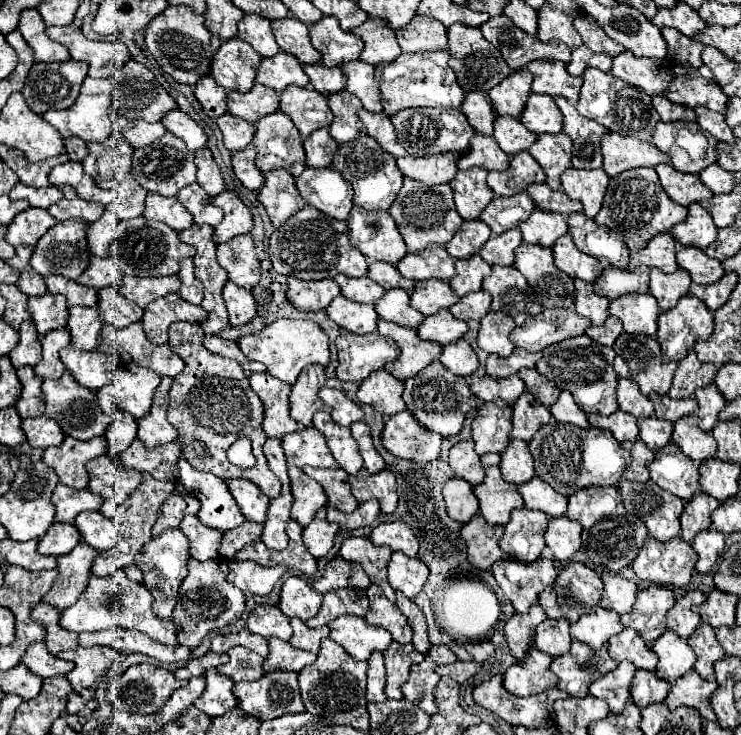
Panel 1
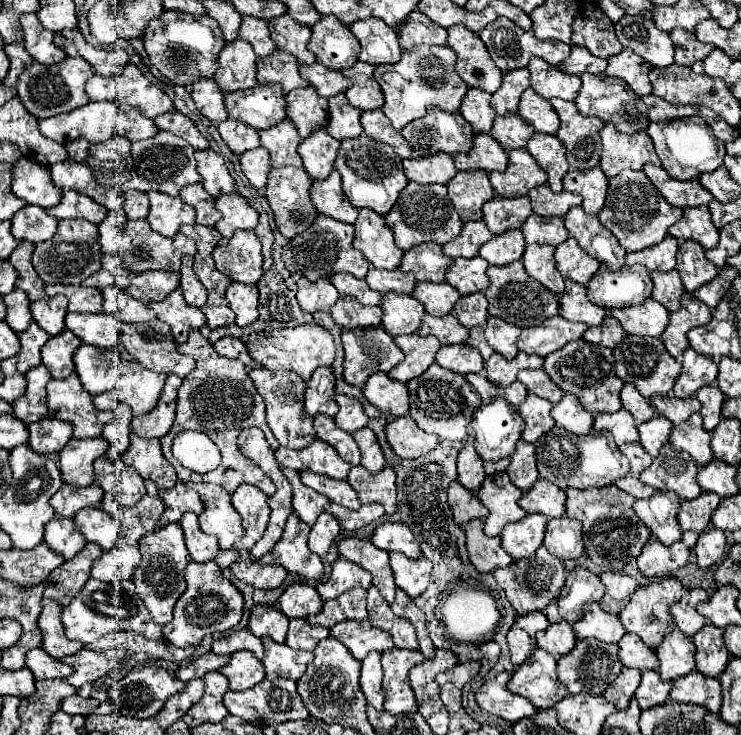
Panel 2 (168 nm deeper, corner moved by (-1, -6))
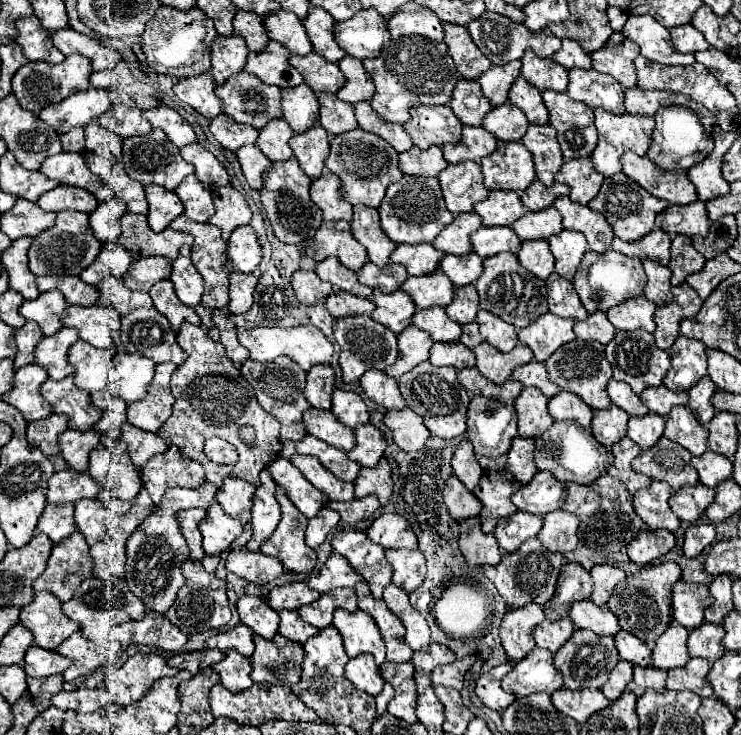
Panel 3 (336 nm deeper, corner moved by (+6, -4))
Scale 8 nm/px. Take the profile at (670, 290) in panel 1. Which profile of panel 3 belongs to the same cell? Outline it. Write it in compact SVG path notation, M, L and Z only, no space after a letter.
M644 261L644 271L648 275L648 283L644 289L646 299L656 303L658 307L672 303L672 291L670 291L670 269L656 263L656 261Z

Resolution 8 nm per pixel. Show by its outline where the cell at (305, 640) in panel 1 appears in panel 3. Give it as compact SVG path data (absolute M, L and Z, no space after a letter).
M280 611L280 631L278 633L286 637L288 641L296 641L302 645L308 637L316 635L318 629L302 621L298 611Z

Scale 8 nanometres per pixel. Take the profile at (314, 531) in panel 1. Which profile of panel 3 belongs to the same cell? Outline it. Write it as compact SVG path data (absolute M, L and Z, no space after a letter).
M328 507L320 509L320 513L308 521L306 527L306 545L310 549L318 549L318 545L324 543L326 535L336 527L336 523L340 521L340 515Z

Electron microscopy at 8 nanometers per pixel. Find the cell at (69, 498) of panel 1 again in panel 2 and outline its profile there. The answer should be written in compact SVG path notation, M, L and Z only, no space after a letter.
M63 483L61 489L51 497L51 505L59 517L75 517L75 513L83 507L97 505L103 499L103 489L99 485L89 487L75 487Z

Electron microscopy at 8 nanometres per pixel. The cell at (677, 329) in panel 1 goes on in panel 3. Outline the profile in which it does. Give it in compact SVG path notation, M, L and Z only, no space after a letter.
M684 283L680 287L672 289L674 297L678 297L684 291L690 295L688 303L678 305L678 301L674 299L670 305L656 309L656 315L654 315L654 321L656 321L654 337L656 337L656 347L658 349L670 349L672 343L676 341L676 337L680 335L680 321L684 317L694 317L700 311L700 307L702 307L702 299L694 293L694 289L690 285Z

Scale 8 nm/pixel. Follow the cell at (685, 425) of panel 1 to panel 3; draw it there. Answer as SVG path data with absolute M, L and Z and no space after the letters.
M676 405L672 413L666 417L664 437L670 441L676 441L692 455L702 455L704 451L708 451L706 427L700 425L694 413L684 405Z

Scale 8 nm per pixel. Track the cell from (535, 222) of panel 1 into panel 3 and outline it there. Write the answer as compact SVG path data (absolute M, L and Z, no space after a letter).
M548 207L536 213L524 213L512 229L518 233L518 237L524 241L528 239L548 239L562 231L562 217L556 211L556 207Z

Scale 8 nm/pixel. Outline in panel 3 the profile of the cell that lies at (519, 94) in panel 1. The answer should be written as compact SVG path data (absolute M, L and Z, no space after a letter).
M512 61L508 65L492 65L480 79L480 87L484 97L494 105L502 105L508 101L508 91L514 83L514 79L520 75L520 61Z

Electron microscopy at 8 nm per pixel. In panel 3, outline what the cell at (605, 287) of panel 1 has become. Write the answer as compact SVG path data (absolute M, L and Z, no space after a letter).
M592 251L584 253L580 267L576 271L576 277L574 277L574 289L590 315L596 311L608 311L628 299L640 297L644 293L644 285L646 285L646 273L642 269L642 261L630 259L616 251L612 251L610 255L606 253L600 255Z

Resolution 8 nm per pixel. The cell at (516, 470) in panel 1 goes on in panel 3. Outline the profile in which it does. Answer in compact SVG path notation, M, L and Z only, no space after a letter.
M516 437L512 441L512 447L508 451L506 469L520 483L528 483L534 477L534 473L538 471L536 465L534 465L534 459L532 459L532 453L534 453L534 439Z

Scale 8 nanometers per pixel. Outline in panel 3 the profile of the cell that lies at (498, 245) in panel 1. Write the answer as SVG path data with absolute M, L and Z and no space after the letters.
M480 227L476 233L472 233L470 241L474 253L480 255L482 259L488 259L502 251L510 253L520 251L520 239L510 227Z

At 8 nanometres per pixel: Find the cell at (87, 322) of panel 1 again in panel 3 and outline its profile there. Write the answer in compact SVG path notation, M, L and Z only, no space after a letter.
M92 305L92 307L68 307L62 317L64 327L76 327L82 341L90 345L112 349L114 341L110 337L112 331L120 329L120 315L116 309Z

